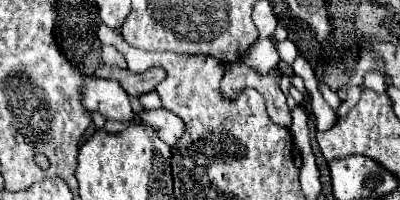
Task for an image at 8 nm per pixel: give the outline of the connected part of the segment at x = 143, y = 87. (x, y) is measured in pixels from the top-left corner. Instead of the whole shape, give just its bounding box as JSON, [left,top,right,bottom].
[94,65,166,97]

